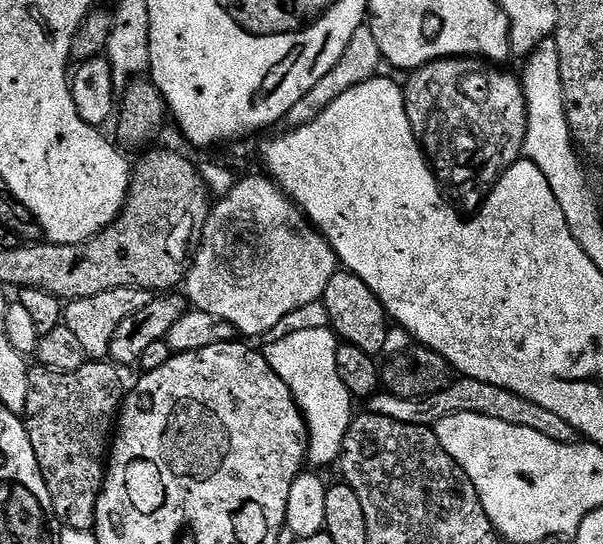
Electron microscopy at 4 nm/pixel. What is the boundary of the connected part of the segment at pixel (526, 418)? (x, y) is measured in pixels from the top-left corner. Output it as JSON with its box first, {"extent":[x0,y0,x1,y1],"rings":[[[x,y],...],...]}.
{"extent":[366,378,578,443],"rings":[[[457,378],[449,387],[442,389],[442,393],[434,393],[427,399],[403,399],[397,395],[377,393],[367,400],[366,407],[374,415],[416,426],[432,427],[438,420],[454,413],[478,413],[482,417],[494,417],[494,421],[506,421],[506,425],[534,429],[534,433],[542,433],[542,437],[550,437],[550,441],[575,443],[578,439],[575,429],[562,421],[558,413],[550,413],[550,409],[542,409],[542,405],[534,405],[534,401],[526,401],[526,397],[518,393],[510,393],[498,385],[490,385],[477,379]]]}

